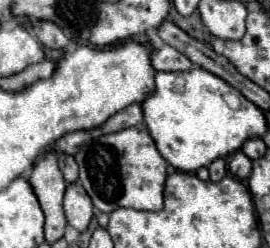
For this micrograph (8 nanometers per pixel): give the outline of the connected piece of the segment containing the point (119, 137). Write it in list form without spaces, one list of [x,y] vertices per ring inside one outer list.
[[[144,126],[124,128],[84,142],[76,152],[80,184],[100,212],[114,212],[120,206],[136,210],[160,210],[166,180],[166,160],[160,156],[150,132]]]

